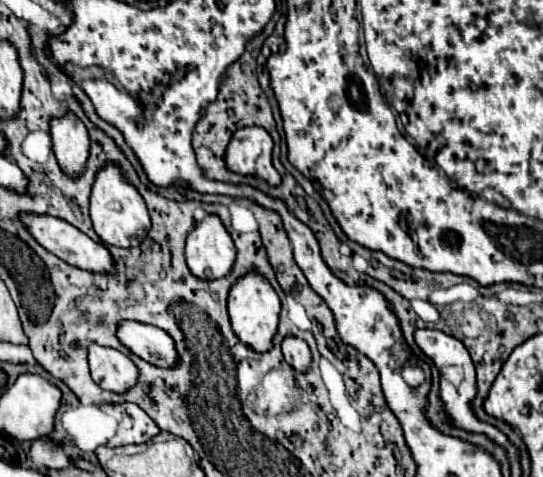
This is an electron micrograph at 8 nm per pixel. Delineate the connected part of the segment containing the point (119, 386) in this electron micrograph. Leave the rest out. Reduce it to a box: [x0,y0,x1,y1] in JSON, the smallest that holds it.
[89,344,139,394]

